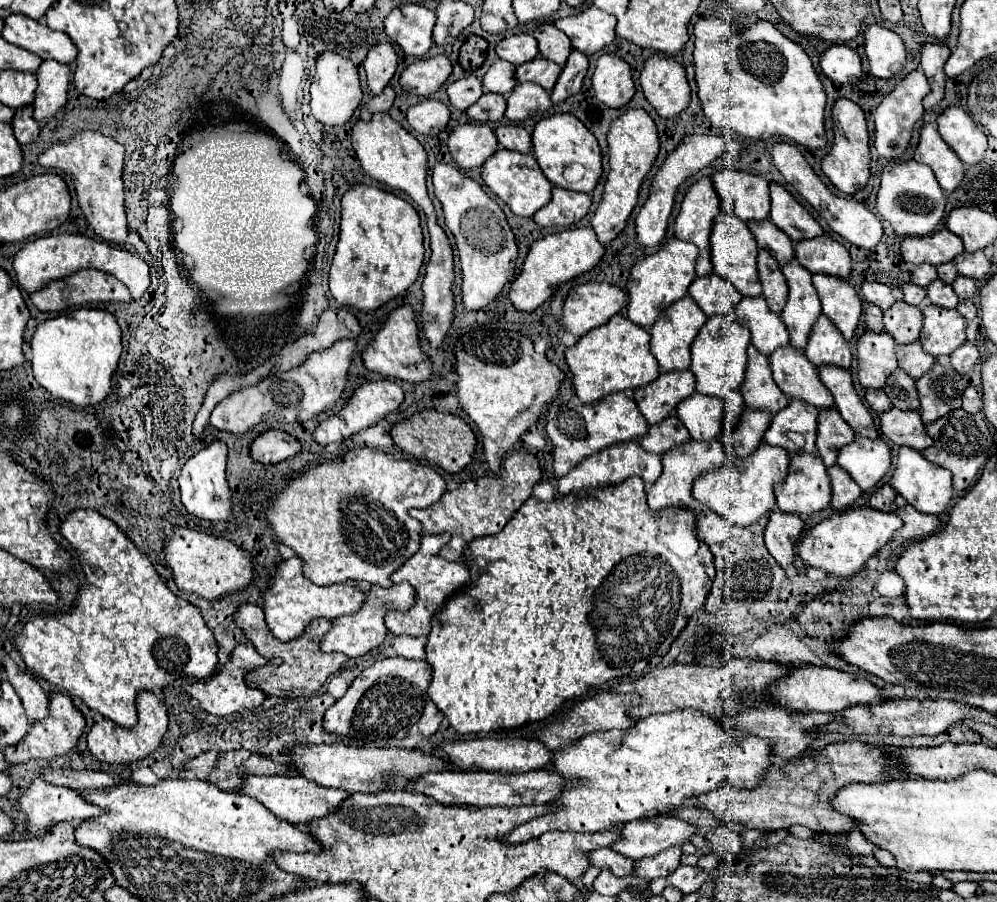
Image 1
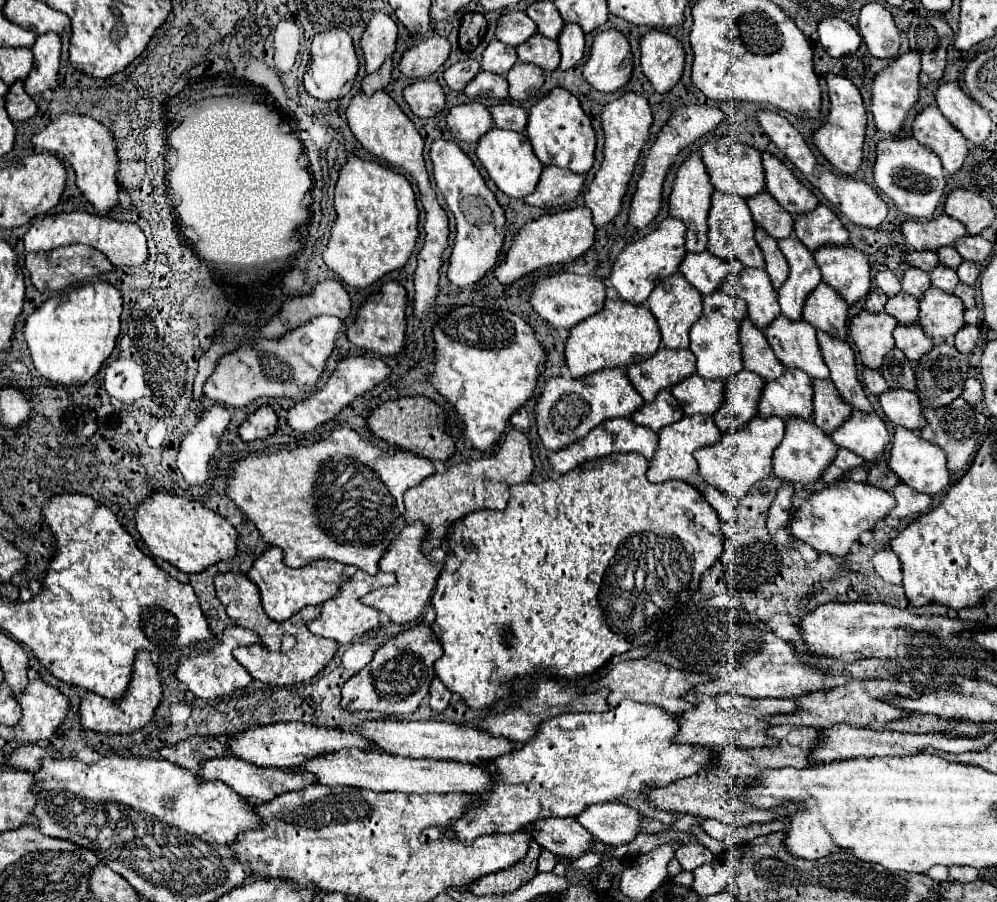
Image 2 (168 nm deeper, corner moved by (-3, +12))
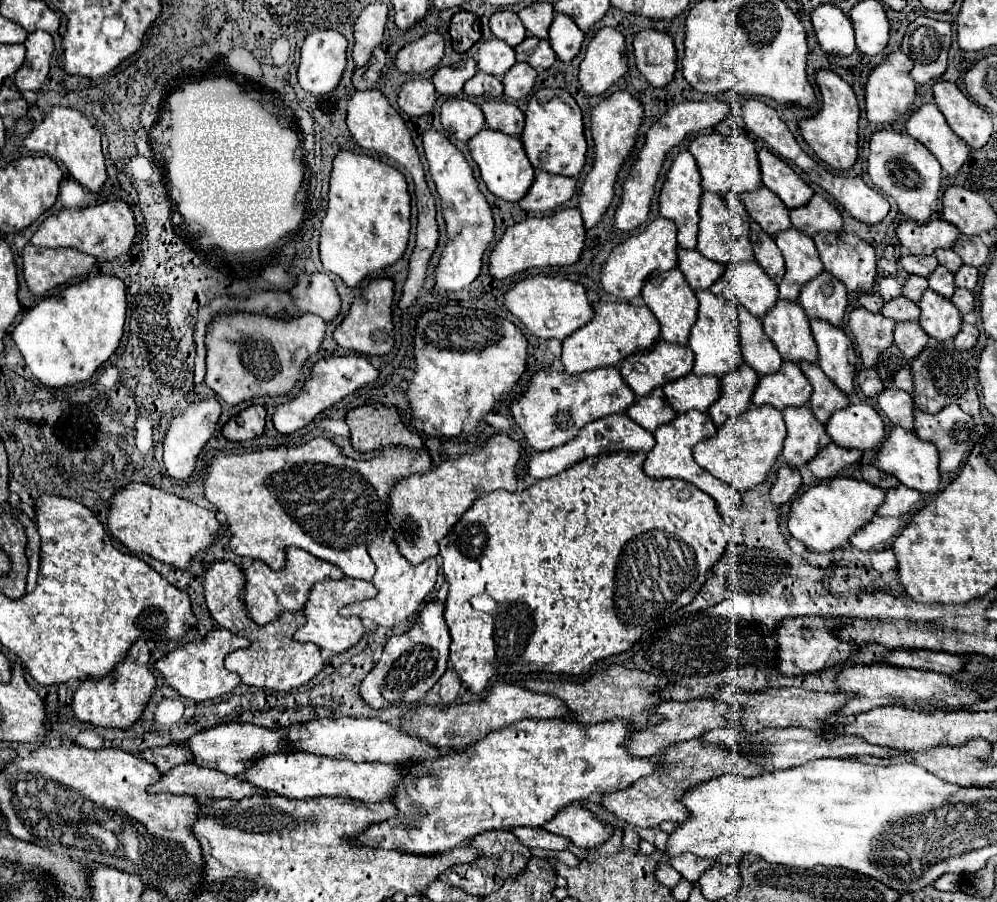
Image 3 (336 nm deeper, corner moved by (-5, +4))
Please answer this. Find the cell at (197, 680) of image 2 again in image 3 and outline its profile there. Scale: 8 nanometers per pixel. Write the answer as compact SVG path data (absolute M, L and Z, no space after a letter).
M217 628L217 630L211 630L209 634L205 634L199 642L189 642L185 646L171 650L165 658L155 662L155 668L163 674L165 682L171 688L175 688L181 696L191 698L195 702L205 702L205 700L213 700L217 696L231 692L241 682L241 678L237 678L237 674L233 674L225 668L223 660L229 652L233 652L237 648L247 648L247 646L249 646L247 638L239 638L225 628Z

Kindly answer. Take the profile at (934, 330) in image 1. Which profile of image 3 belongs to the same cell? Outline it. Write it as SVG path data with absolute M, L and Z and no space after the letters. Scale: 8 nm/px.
M927 288L923 298L919 300L919 308L921 308L919 324L931 338L947 340L959 332L961 312L953 306L951 300L941 298L937 292Z

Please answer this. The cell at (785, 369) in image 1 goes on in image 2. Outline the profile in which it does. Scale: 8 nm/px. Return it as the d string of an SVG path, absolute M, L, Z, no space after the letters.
M781 314L765 328L765 336L777 360L785 368L799 368L813 380L829 378L827 364L823 362L821 348L817 344L817 330L813 330L807 322L793 322Z

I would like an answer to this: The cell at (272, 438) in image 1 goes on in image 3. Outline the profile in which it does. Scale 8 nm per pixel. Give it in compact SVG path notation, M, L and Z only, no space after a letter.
M253 404L233 416L229 422L223 424L223 436L227 440L249 440L255 436L261 436L265 428L265 408L259 404Z

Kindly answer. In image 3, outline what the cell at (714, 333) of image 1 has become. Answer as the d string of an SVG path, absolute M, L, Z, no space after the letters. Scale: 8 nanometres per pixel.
M697 290L695 296L699 300L699 314L697 314L697 322L693 324L691 334L689 334L689 348L695 354L693 374L697 374L697 376L711 374L711 376L723 378L723 374L727 374L743 364L737 310L731 302L715 296L711 290Z

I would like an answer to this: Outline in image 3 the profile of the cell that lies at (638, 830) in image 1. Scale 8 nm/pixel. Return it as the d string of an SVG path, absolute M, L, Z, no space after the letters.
M569 806L557 818L551 818L545 826L551 834L559 834L569 838L571 844L579 848L597 848L605 840L609 840L613 828L609 824L599 822L589 810L581 806Z

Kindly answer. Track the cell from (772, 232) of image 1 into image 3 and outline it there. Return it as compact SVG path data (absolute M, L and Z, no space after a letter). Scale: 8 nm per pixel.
M759 186L747 194L735 194L735 198L767 234L775 236L777 232L791 228L789 208L769 188Z

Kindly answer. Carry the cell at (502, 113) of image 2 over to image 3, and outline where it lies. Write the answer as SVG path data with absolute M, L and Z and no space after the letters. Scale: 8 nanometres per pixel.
M489 100L481 104L481 110L489 128L505 132L509 136L519 136L525 126L523 112L513 102Z

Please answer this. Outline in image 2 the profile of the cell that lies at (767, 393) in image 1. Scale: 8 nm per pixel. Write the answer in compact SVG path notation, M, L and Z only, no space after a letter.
M745 318L741 324L739 340L743 346L743 368L745 370L759 374L765 382L773 382L783 376L783 366L775 358L765 334L759 332L759 328L755 328L749 318Z

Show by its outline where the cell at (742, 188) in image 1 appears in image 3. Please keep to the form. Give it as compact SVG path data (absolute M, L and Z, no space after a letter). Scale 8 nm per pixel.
M703 134L689 142L689 152L695 156L699 172L701 172L701 186L703 190L715 192L725 196L731 190L755 190L761 186L761 170L757 160L757 150L753 142L743 134Z

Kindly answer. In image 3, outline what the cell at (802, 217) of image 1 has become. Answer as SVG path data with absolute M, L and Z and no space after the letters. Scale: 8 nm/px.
M759 150L759 164L761 164L761 176L763 186L773 190L783 204L791 210L797 206L803 206L813 196L813 190L809 184L805 184L787 162L771 154L769 150Z

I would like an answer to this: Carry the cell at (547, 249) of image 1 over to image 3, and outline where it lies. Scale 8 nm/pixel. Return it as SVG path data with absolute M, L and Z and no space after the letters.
M565 208L545 218L527 218L505 230L497 246L489 256L489 274L493 278L509 278L515 272L543 266L565 266L575 264L583 250L585 226L579 214L579 208Z

